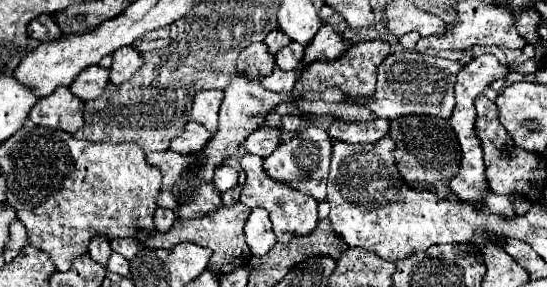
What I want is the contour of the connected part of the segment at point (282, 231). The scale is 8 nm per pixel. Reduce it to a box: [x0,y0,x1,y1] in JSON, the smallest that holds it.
[239,155,317,243]

